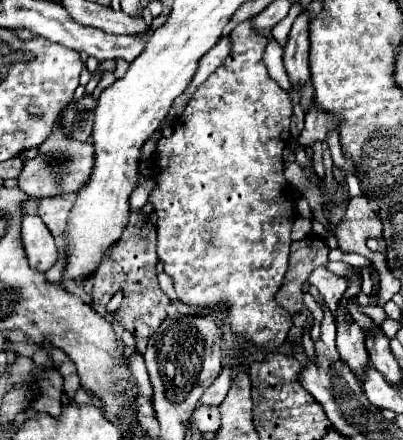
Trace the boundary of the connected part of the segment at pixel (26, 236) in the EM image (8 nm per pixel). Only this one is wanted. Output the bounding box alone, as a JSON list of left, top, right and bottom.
[22,216,60,272]

